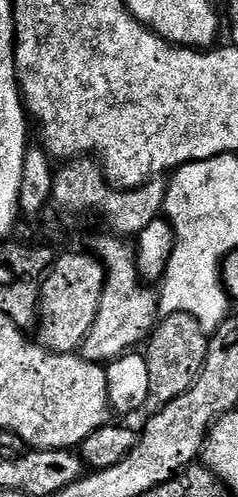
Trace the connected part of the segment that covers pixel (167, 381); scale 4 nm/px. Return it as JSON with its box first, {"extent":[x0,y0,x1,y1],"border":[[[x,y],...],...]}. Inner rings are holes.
{"extent":[146,313,209,410],"border":[[[170,313],[155,325],[147,341],[146,357],[149,364],[150,388],[147,407],[152,410],[164,408],[174,398],[186,394],[190,386],[204,370],[208,357],[209,333],[190,313]]]}

